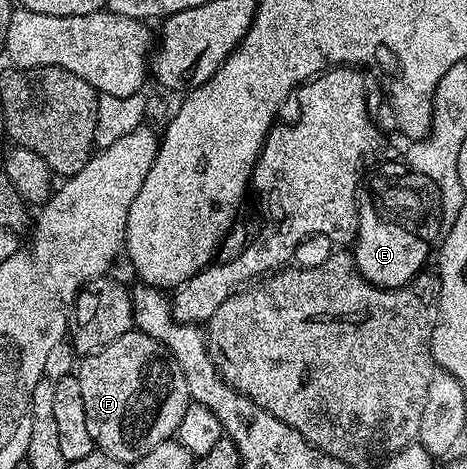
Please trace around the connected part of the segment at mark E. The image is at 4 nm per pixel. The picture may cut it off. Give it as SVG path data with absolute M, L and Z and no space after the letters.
M366 203L357 206L356 239L352 245L352 254L359 273L370 284L382 289L396 289L398 286L408 284L409 281L412 281L413 278L421 274L423 270L421 268L428 257L428 251L430 251L430 245L428 243L416 240L415 237L410 237L409 233L394 228L392 223L384 224L377 220L377 215Z

